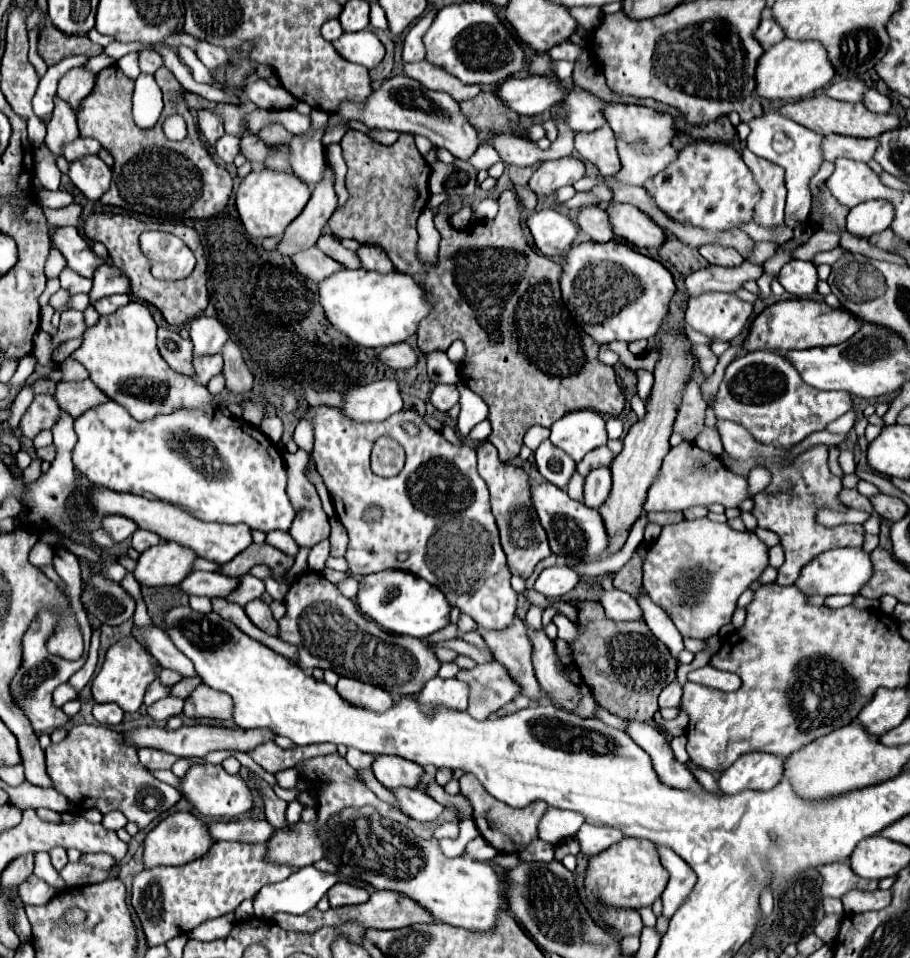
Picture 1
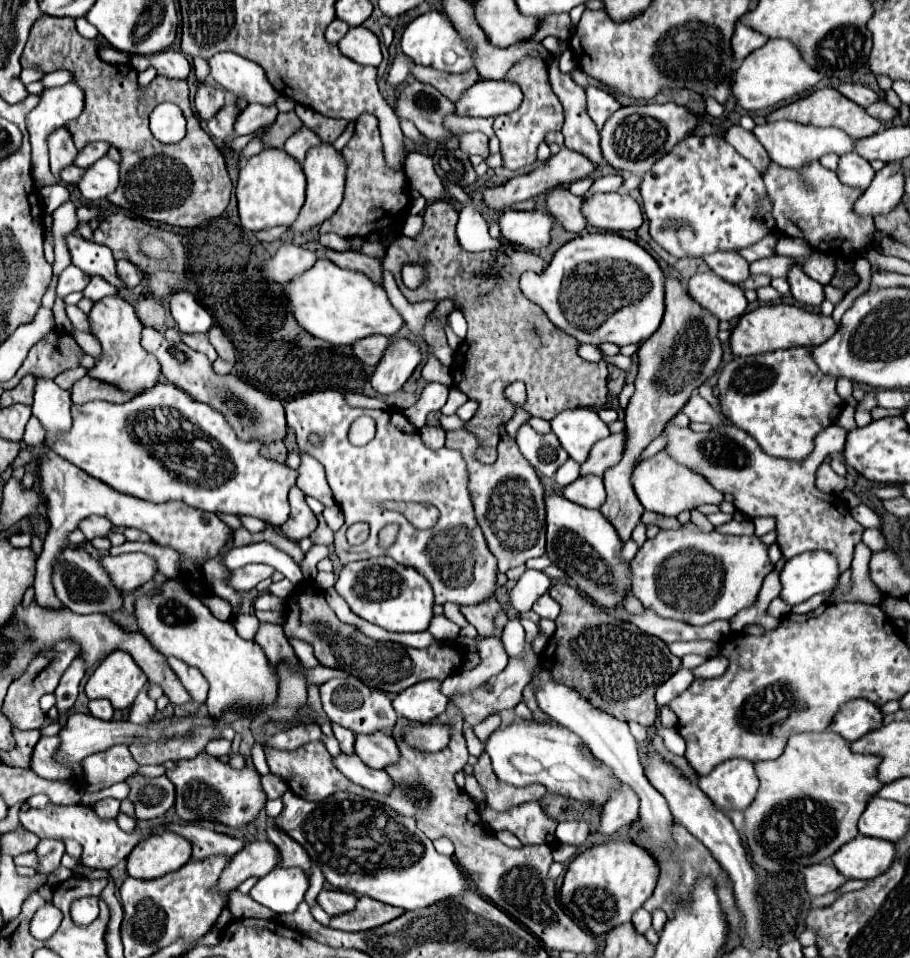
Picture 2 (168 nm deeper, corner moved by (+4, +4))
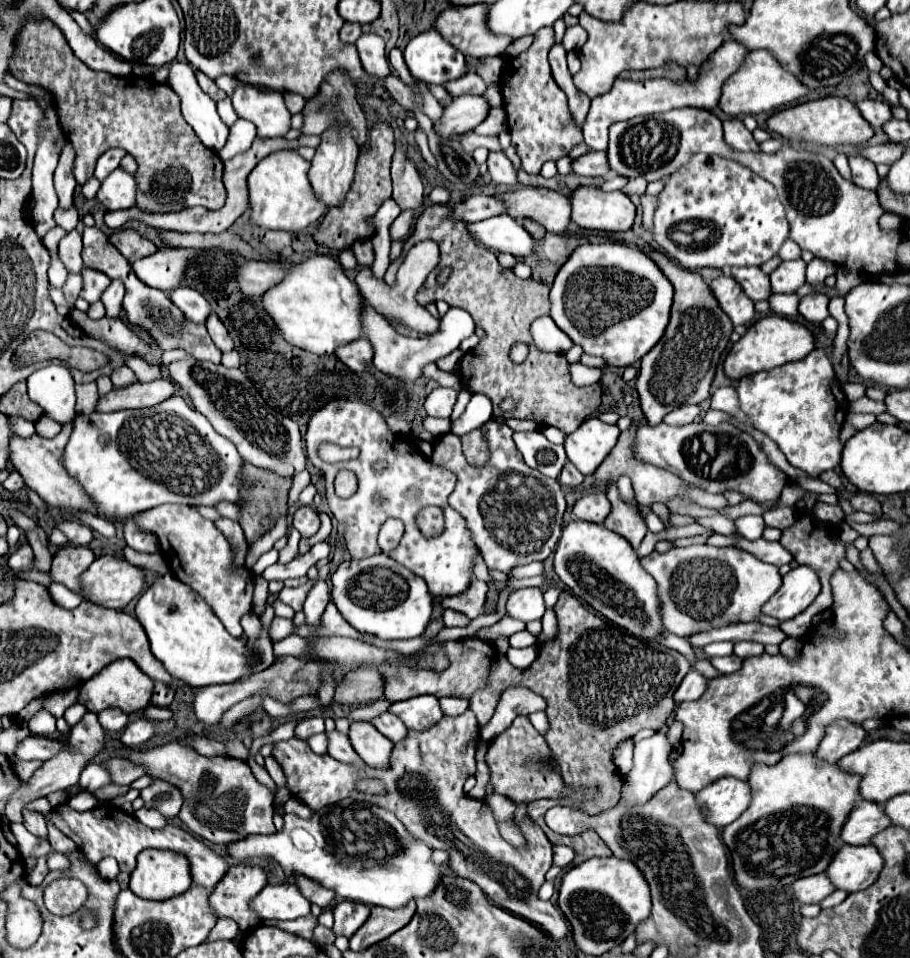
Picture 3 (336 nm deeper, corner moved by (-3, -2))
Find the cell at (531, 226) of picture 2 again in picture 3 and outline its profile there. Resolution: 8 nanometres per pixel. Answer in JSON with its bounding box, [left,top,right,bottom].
[467,214,535,258]

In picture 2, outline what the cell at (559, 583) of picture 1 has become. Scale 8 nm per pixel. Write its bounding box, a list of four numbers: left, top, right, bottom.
[510,570,552,612]

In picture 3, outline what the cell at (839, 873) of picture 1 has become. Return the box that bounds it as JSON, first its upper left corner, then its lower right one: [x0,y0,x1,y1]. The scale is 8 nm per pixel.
[791,874,835,904]

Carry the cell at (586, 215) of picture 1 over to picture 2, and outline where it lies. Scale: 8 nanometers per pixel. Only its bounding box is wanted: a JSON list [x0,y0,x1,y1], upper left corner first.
[546,188,588,234]

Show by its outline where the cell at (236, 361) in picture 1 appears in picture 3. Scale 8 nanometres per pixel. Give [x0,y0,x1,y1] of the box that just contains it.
[205,312,233,352]

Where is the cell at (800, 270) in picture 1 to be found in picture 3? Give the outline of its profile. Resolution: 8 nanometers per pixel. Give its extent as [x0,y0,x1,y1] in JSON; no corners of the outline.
[799,292,829,324]

